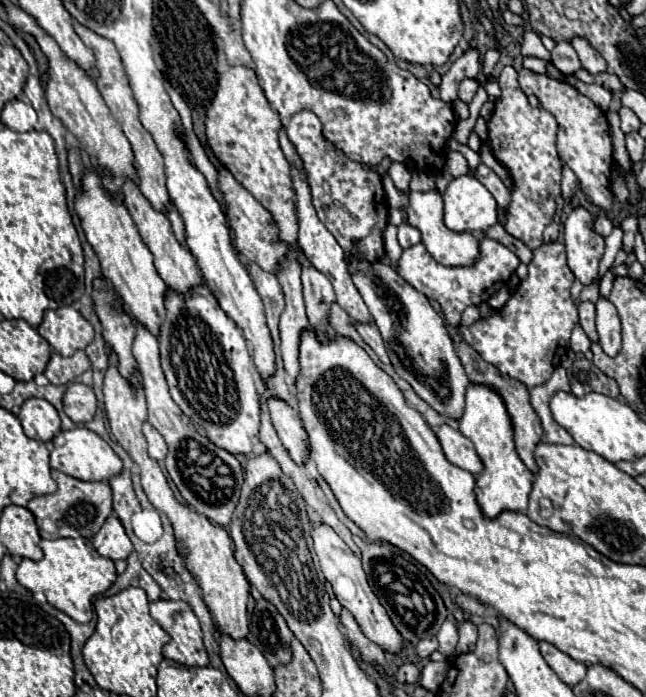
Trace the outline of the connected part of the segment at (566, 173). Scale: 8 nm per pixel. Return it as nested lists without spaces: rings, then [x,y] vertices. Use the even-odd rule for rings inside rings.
[[[563,167],[563,181],[561,181],[561,191],[563,191],[563,201],[569,203],[575,197],[577,189],[577,177],[569,167]]]

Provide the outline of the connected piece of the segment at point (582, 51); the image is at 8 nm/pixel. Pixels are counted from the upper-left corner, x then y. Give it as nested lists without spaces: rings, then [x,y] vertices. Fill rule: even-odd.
[[[575,37],[575,39],[571,39],[569,41],[571,45],[573,45],[573,49],[577,51],[577,55],[579,55],[579,59],[581,59],[581,65],[583,65],[583,69],[587,69],[591,75],[597,75],[597,73],[601,73],[601,71],[605,71],[607,69],[607,63],[605,63],[605,59],[585,41],[585,39],[581,39],[581,37]]]

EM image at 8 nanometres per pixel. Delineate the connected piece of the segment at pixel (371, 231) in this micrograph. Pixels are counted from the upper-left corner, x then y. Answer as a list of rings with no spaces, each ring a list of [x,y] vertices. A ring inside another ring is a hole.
[[[313,111],[295,113],[287,123],[287,135],[303,161],[319,221],[333,233],[337,243],[345,249],[347,257],[359,255],[371,265],[377,263],[385,255],[383,229],[389,221],[389,205],[381,185],[381,175],[373,167],[355,163],[347,159],[343,151],[331,147],[331,143],[323,139],[323,123]],[[323,183],[329,185],[329,191]]]

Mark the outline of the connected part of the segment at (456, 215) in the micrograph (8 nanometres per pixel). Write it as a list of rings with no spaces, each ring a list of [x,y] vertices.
[[[461,175],[443,193],[445,225],[453,231],[483,231],[497,223],[497,203],[483,183]]]

